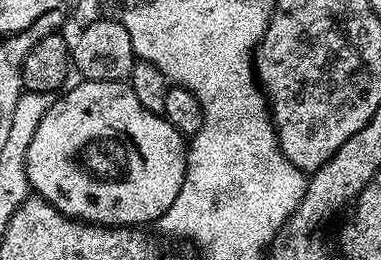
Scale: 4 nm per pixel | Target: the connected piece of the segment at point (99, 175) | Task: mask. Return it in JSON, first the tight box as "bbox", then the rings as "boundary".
{"bbox":[26,80,188,228],"boundary":[[[83,80],[76,88],[70,88],[41,118],[29,144],[26,168],[34,195],[49,201],[61,214],[82,220],[84,224],[122,228],[159,221],[165,210],[173,206],[187,173],[188,145],[184,136],[160,113],[145,110],[137,102],[130,83]]]}

